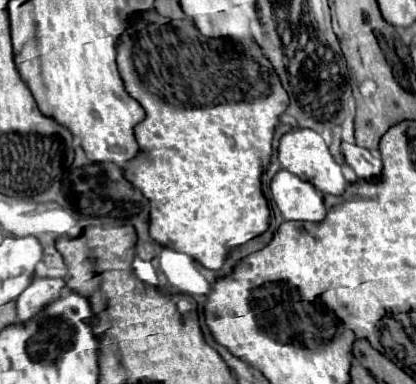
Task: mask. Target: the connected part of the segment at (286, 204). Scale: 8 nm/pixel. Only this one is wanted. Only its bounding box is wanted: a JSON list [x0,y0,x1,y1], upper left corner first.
[269,170,327,222]

